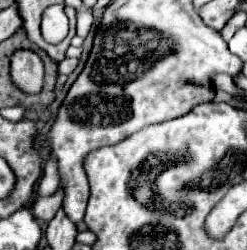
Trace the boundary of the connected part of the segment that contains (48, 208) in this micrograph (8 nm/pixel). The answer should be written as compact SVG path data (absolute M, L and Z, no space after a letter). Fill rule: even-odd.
M55 192L51 196L39 196L35 200L31 212L33 212L35 218L41 218L41 220L49 222L55 216L55 212L61 208L61 204L63 204L63 194L61 192Z

